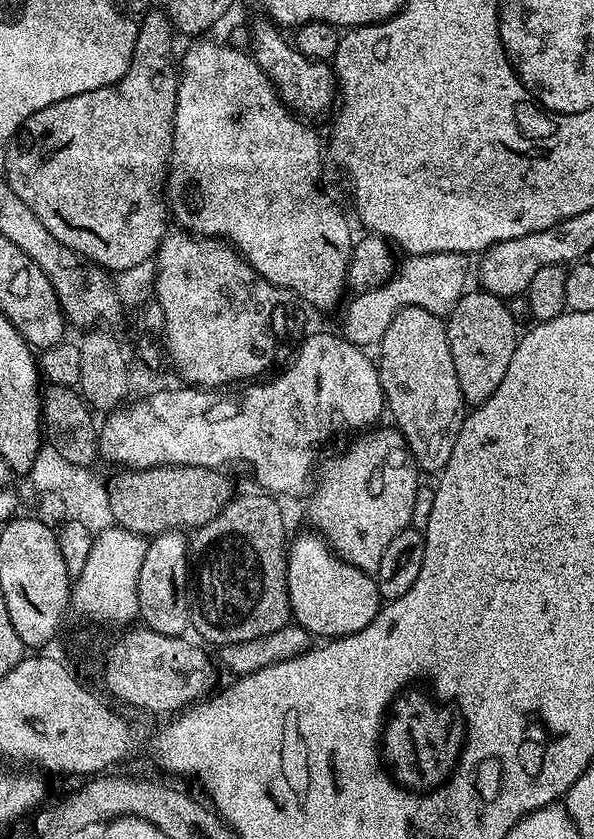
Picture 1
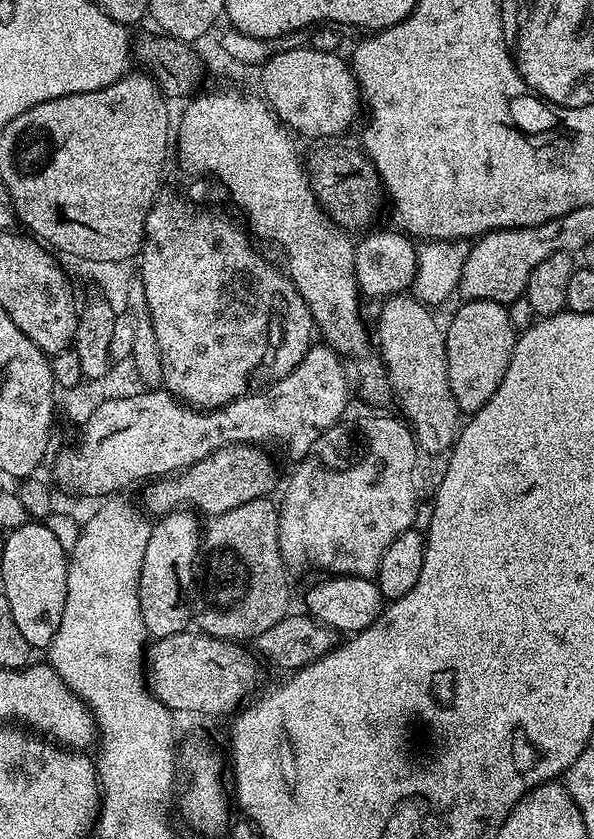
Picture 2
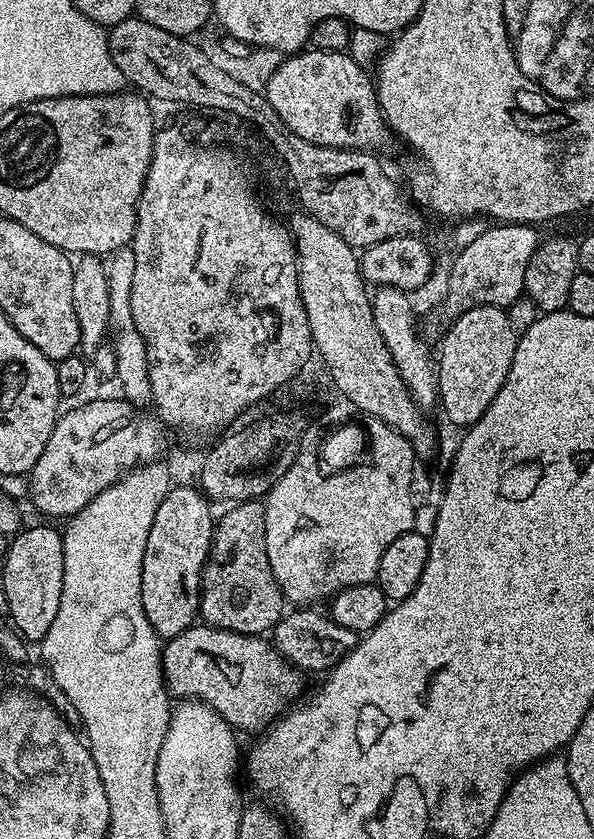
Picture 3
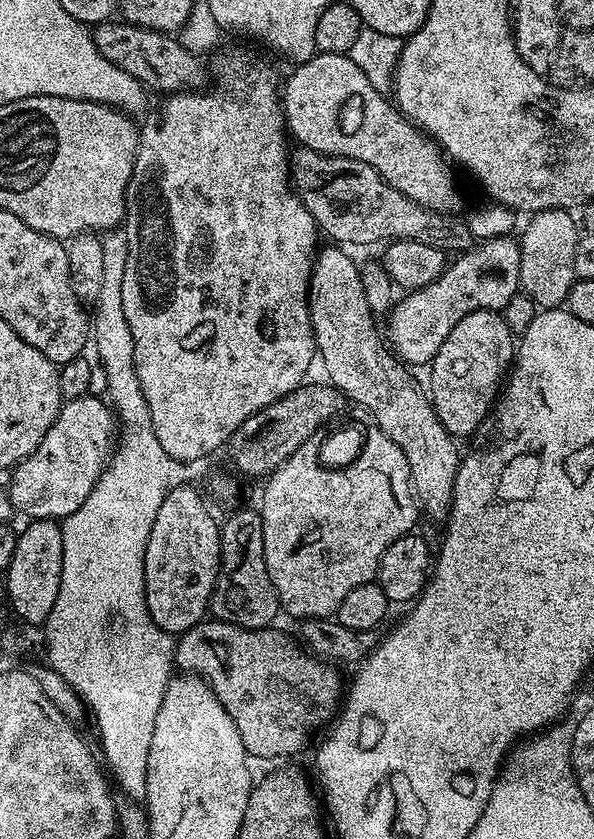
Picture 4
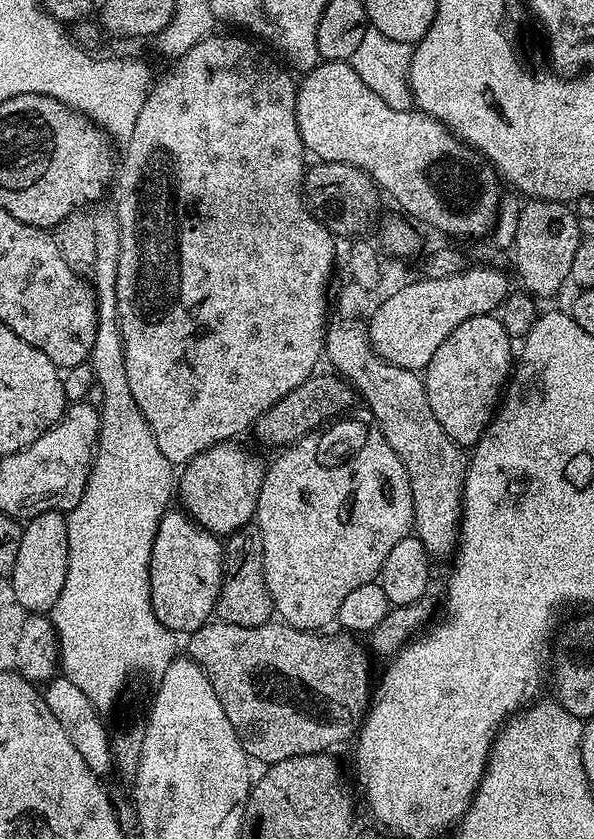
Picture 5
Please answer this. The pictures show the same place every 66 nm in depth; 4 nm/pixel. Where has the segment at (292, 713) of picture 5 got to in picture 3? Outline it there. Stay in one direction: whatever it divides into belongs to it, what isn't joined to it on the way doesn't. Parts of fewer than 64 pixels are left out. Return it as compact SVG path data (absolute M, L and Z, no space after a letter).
M197 622L191 628L182 630L182 634L171 637L163 645L162 659L164 682L168 685L169 693L173 697L204 701L205 704L211 705L232 728L241 733L242 731L263 733L305 695L305 673L288 663L271 639L263 635L247 636Z

